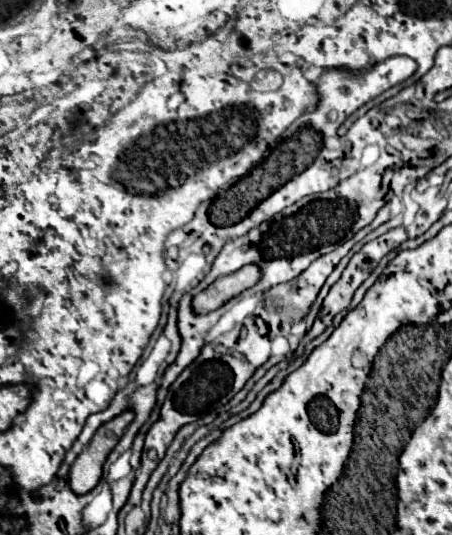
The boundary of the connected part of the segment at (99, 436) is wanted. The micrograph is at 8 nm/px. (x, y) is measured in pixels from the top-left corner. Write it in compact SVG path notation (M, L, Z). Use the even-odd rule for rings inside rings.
M127 409L121 415L113 417L111 421L103 423L95 431L89 445L77 455L77 459L73 461L71 471L69 471L69 485L77 495L89 493L99 483L107 455L117 445L123 431L127 429L127 425L133 419L135 419L135 413Z

